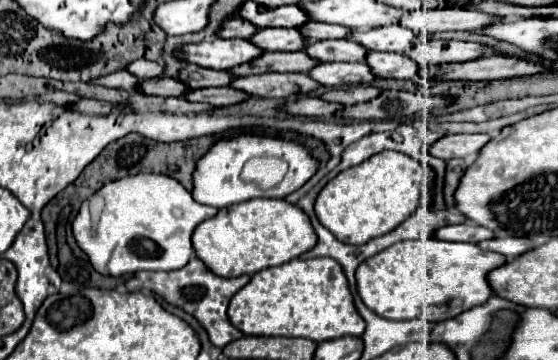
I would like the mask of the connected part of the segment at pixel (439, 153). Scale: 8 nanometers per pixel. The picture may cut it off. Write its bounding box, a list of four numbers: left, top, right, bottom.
[426,134,490,160]

